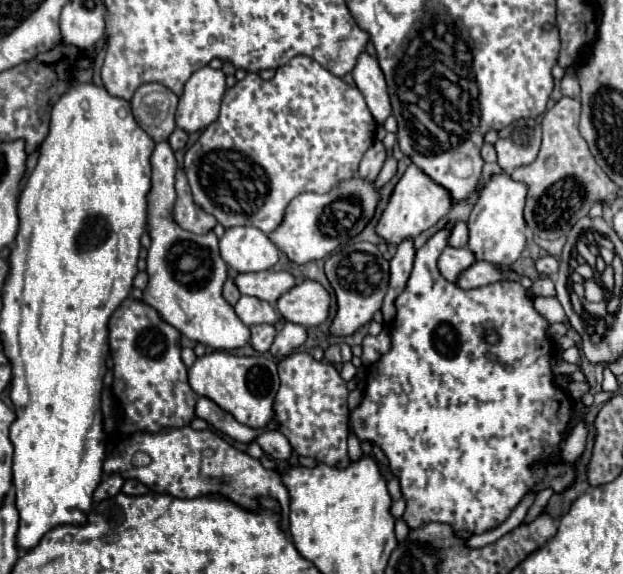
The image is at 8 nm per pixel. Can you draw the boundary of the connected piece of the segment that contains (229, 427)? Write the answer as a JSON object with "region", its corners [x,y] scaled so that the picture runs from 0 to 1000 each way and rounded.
{"region":[[[323,692],[323,695],[316,699],[313,720],[316,720],[316,726],[329,730],[329,733],[332,733],[339,744],[345,744],[348,751],[355,751],[355,754],[361,754],[361,758],[368,758],[368,761],[374,761],[374,765],[380,765],[380,768],[387,768],[387,772],[403,772],[403,768],[409,768],[409,761],[413,761],[413,754],[416,754],[416,751],[409,751],[409,747],[384,737],[371,720],[358,716],[348,702],[342,702],[342,699],[332,695],[332,692]]]}

